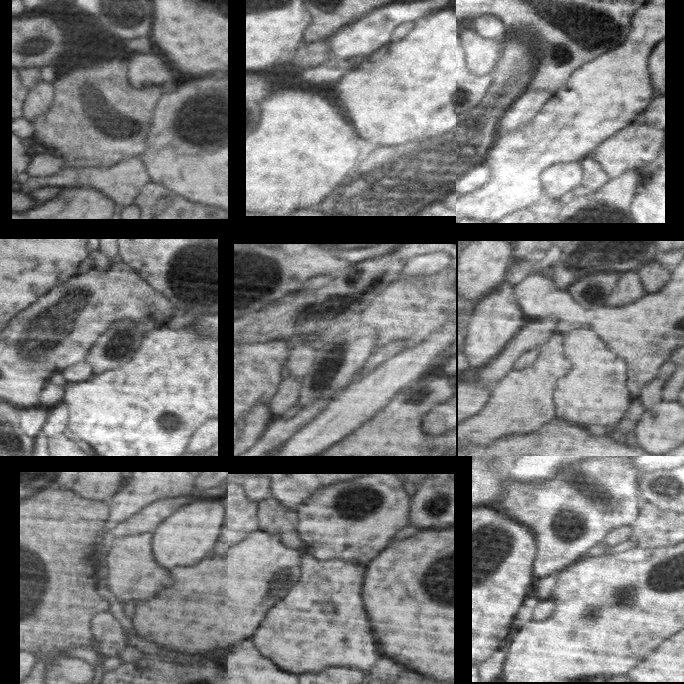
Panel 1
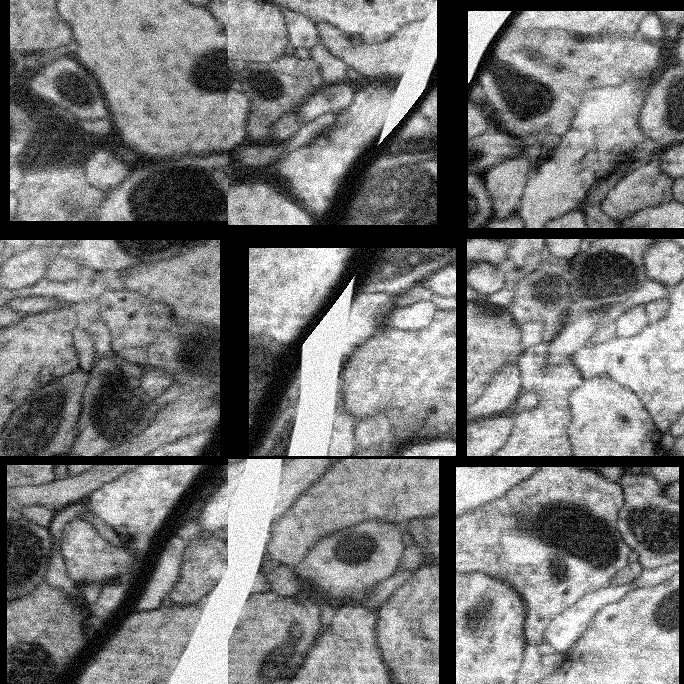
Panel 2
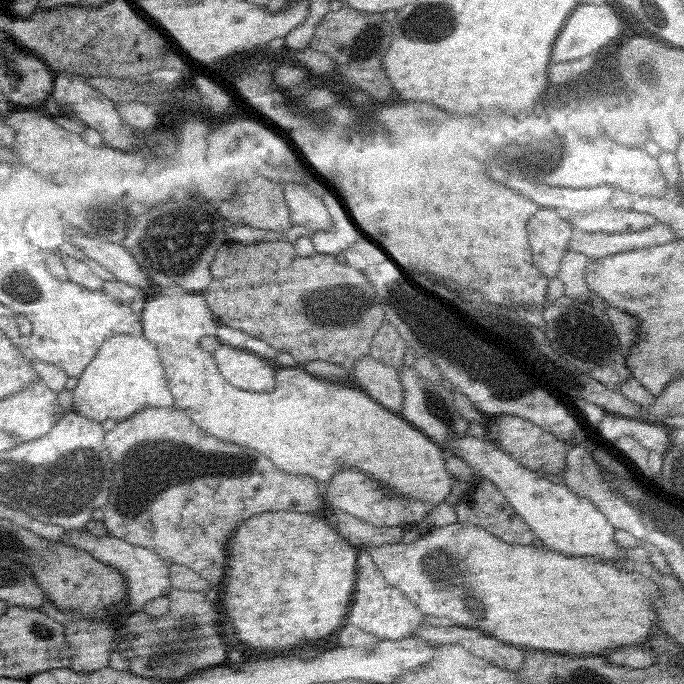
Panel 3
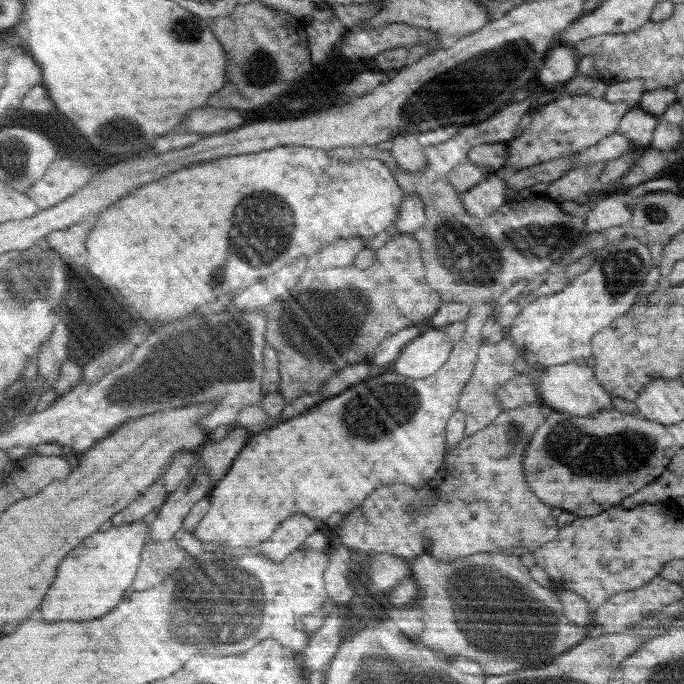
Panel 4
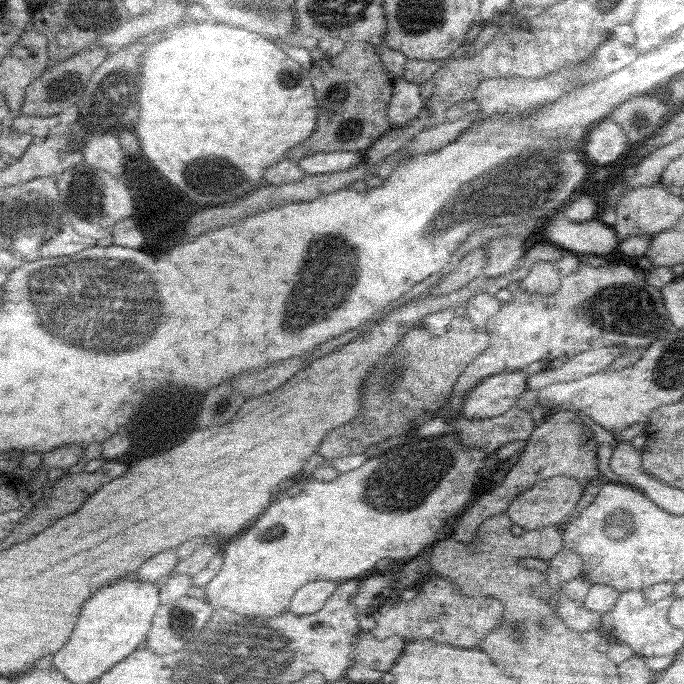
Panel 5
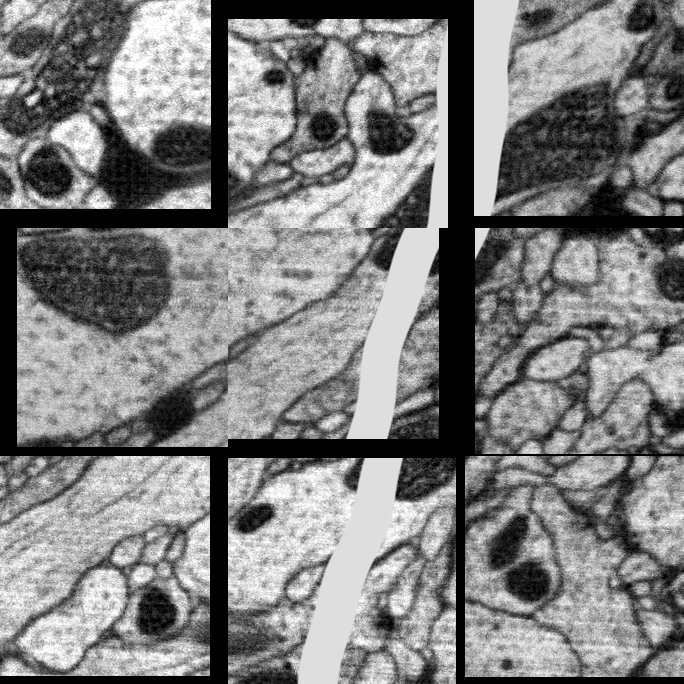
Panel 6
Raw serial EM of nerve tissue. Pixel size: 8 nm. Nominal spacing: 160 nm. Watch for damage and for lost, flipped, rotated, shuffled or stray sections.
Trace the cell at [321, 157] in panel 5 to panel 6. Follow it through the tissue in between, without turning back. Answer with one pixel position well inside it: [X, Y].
[317, 164]

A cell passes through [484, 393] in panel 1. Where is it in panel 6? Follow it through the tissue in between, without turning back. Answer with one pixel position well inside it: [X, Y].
[560, 359]

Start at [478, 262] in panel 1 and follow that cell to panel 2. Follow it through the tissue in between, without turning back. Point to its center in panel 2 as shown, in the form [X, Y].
[485, 279]

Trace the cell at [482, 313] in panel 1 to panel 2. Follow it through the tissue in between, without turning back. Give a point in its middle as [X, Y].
[502, 390]

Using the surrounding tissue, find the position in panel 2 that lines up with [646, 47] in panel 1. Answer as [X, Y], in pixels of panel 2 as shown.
[642, 84]

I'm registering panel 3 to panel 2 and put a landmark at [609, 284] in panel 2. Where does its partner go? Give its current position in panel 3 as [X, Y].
[107, 230]

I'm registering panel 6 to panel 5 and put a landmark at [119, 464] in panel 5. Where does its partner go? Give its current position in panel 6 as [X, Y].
[132, 437]

